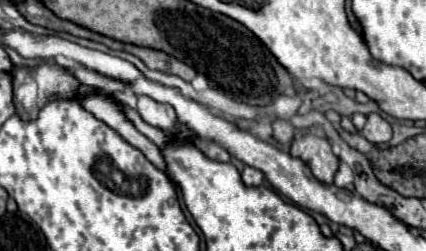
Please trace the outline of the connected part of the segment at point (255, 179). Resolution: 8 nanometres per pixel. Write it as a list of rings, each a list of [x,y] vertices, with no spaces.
[[[245,166],[245,170],[241,172],[241,178],[247,186],[259,186],[263,184],[263,172],[261,170],[255,170],[253,166]]]

